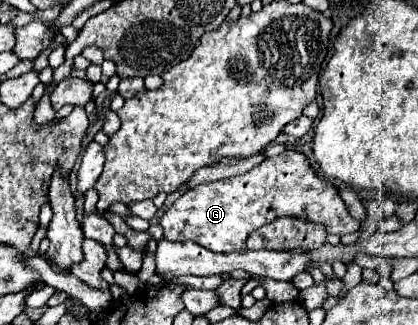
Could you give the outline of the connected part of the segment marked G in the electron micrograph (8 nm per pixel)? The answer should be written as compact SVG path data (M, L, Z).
M295 150L265 158L245 174L199 184L179 196L163 214L161 226L171 242L197 242L211 252L247 252L249 232L271 224L279 216L297 216L327 226L329 234L351 234L359 230L359 222L347 212L345 202L331 182L319 180L309 160Z

